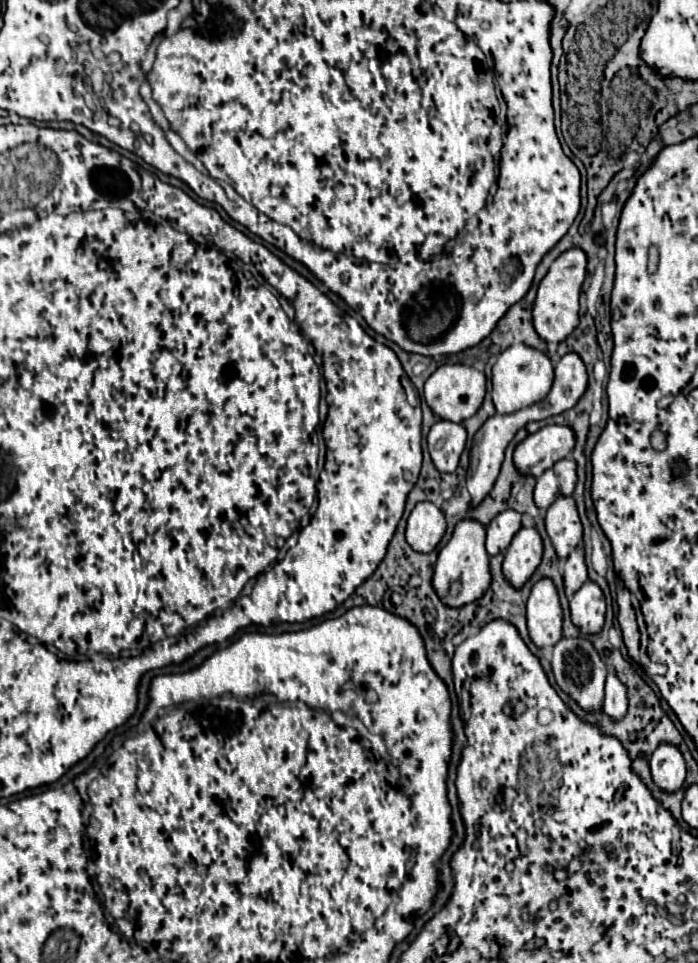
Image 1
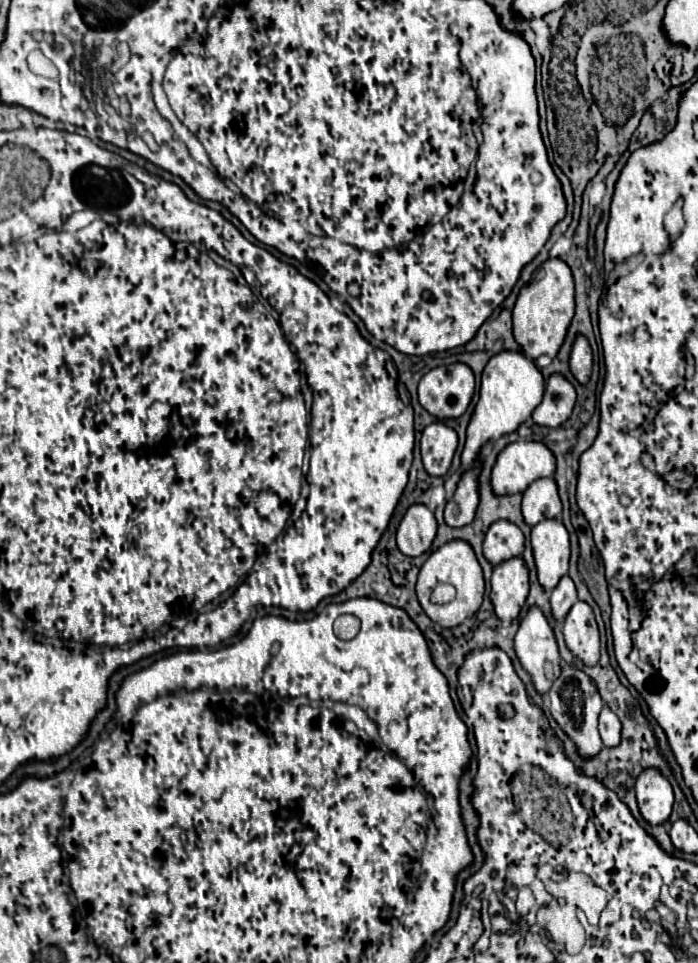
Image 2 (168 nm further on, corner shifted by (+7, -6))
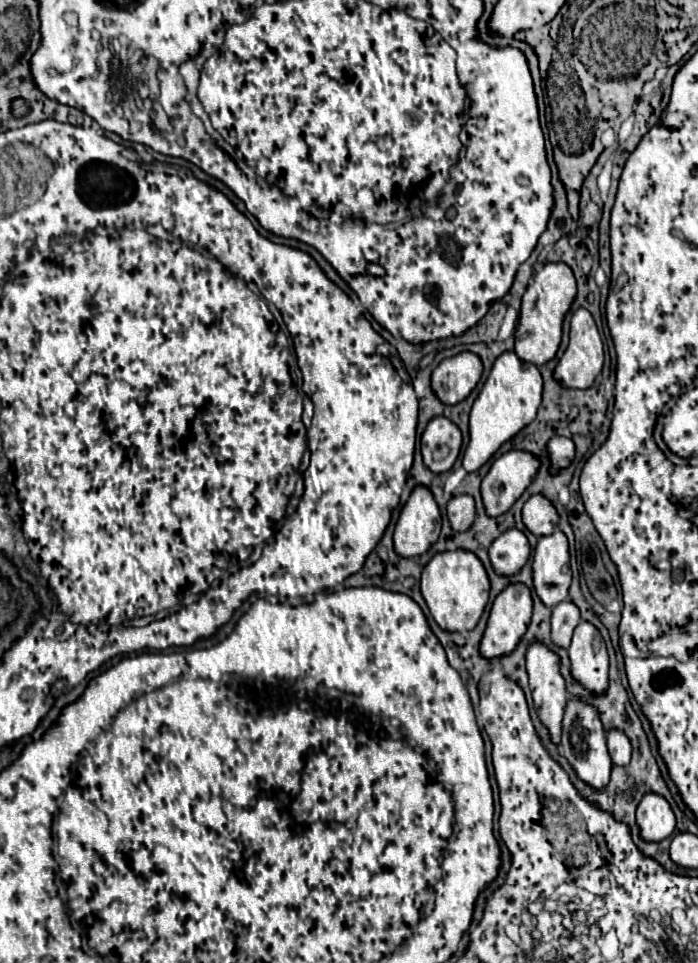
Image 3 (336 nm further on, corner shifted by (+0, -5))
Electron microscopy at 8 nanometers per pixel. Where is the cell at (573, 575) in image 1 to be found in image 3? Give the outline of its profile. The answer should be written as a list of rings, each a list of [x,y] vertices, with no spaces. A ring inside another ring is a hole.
[[[564,600],[552,608],[552,642],[568,648],[572,632],[580,622],[580,610],[572,600]]]

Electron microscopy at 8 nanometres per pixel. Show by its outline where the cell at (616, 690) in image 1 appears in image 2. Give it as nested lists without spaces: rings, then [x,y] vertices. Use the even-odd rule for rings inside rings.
[[[607,705],[599,715],[599,733],[605,747],[617,747],[621,741],[621,723]]]

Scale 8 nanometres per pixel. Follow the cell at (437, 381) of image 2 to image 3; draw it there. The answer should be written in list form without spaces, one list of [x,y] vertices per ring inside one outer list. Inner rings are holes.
[[[460,352],[442,360],[432,372],[432,390],[446,406],[454,406],[468,398],[482,376],[482,362],[472,352]]]

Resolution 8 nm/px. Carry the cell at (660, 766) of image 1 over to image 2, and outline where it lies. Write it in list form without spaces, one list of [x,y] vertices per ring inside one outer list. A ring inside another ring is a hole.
[[[643,771],[637,777],[635,793],[639,811],[649,825],[663,825],[669,819],[673,807],[673,789],[659,771]]]

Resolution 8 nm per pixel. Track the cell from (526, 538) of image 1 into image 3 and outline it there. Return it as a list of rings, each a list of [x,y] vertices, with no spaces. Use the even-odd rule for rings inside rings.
[[[508,584],[494,600],[482,638],[482,656],[504,656],[524,636],[532,616],[532,596],[526,584]]]

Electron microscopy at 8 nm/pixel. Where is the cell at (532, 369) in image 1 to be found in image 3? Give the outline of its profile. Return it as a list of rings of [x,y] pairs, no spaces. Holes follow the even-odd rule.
[[[504,352],[496,358],[470,412],[470,442],[462,460],[466,472],[478,472],[480,466],[484,466],[504,442],[534,420],[542,404],[542,386],[544,382],[540,370],[532,362],[520,360],[516,352]]]

